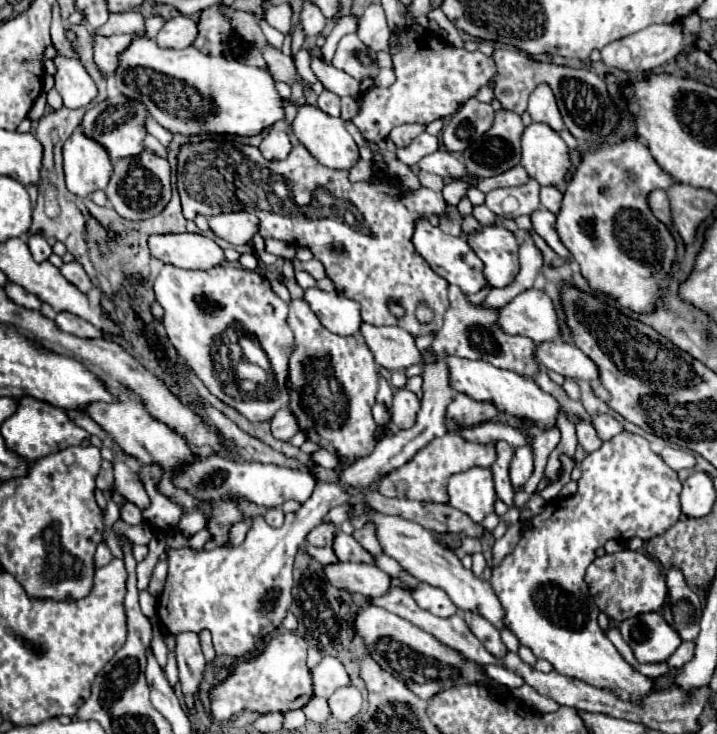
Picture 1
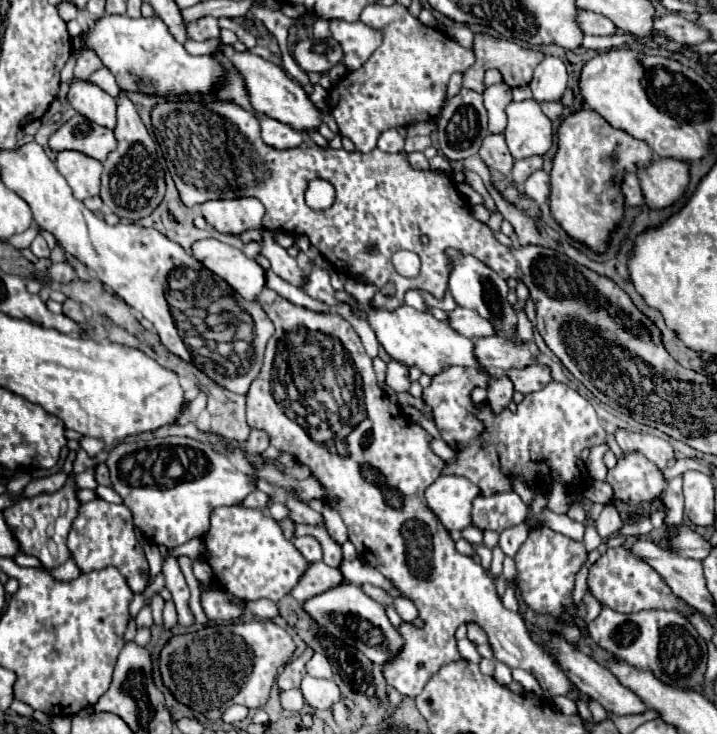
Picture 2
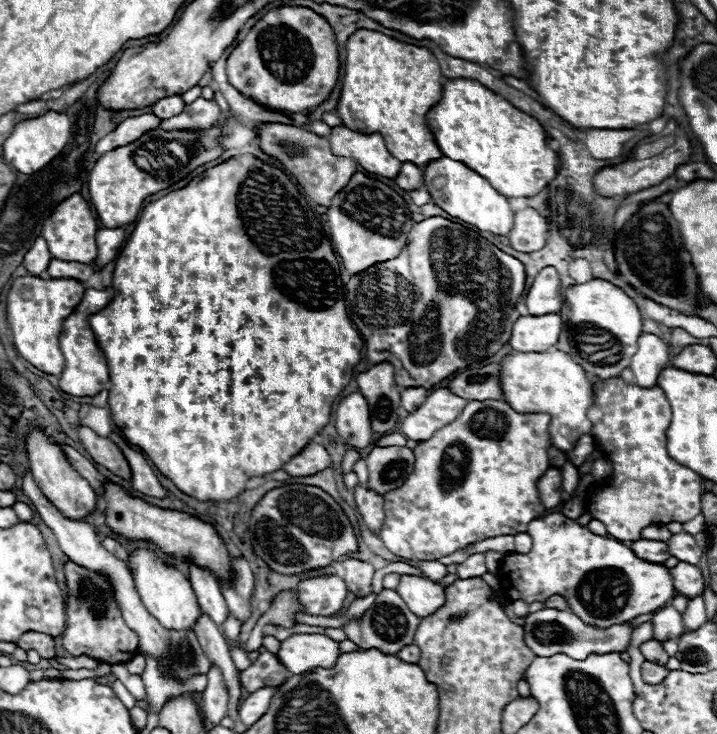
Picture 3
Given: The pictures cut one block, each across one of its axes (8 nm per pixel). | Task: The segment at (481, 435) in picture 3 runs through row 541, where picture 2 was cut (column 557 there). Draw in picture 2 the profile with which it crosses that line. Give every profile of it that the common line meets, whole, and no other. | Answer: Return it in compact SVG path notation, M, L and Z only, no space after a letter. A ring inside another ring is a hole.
M450 366L444 368L440 374L432 376L432 384L424 388L422 400L430 406L432 418L436 428L440 430L442 440L456 448L456 460L454 462L444 462L442 474L456 474L464 476L470 482L474 482L480 488L482 496L490 494L500 494L500 492L512 492L512 482L522 480L534 488L550 486L552 482L560 482L566 492L578 492L582 484L586 484L586 474L584 474L584 462L580 460L580 454L584 448L597 445L605 441L606 432L596 416L594 406L582 398L576 390L572 390L566 384L560 382L550 382L542 390L532 392L530 396L524 396L524 400L518 404L516 412L510 412L504 408L500 414L496 414L488 402L476 404L472 400L472 390L474 388L488 388L492 382L490 370L482 366Z

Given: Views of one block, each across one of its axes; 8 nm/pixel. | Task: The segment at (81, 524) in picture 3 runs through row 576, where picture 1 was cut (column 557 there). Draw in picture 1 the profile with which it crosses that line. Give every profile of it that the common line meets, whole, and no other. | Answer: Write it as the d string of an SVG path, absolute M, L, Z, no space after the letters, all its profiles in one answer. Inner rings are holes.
M540 84L532 92L530 104L528 104L528 114L532 116L532 122L548 124L556 132L560 132L564 128L564 122L562 122L562 116L558 112L554 94L550 92L550 86L548 84Z

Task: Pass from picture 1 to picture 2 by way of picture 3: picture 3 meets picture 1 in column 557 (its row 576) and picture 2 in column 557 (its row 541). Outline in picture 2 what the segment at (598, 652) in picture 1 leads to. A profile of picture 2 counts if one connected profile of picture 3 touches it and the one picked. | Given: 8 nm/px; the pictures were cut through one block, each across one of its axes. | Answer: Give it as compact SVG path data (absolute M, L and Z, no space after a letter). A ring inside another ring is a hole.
M534 526L530 530L528 540L518 550L514 562L518 568L516 584L522 594L522 600L540 614L548 614L560 618L564 614L564 604L572 604L574 576L580 566L586 562L588 552L582 542L576 542L564 534L554 532L548 526Z

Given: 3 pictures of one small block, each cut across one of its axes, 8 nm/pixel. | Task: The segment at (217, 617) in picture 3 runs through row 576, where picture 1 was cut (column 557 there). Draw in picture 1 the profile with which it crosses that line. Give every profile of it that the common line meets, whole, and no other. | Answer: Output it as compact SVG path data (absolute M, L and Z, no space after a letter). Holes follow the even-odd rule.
M544 186L544 188L540 188L540 202L546 210L550 210L552 214L558 214L560 206L562 206L562 194L554 186Z

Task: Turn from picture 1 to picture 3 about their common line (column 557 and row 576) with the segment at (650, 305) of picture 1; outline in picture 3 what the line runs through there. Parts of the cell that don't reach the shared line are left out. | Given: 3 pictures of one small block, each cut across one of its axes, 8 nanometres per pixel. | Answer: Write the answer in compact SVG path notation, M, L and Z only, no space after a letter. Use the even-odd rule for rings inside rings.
M112 482L106 484L104 506L106 506L104 508L106 524L114 532L122 534L124 538L128 538L128 540L152 540L160 548L160 552L164 552L164 554L174 554L174 556L180 556L182 560L186 556L192 556L200 566L206 566L214 576L220 576L226 580L230 578L230 570L228 570L230 554L210 524L204 524L198 518L192 518L184 512L162 510L162 508L156 508L152 504L146 504L140 498L132 498L128 492L124 492L118 484L112 484Z

